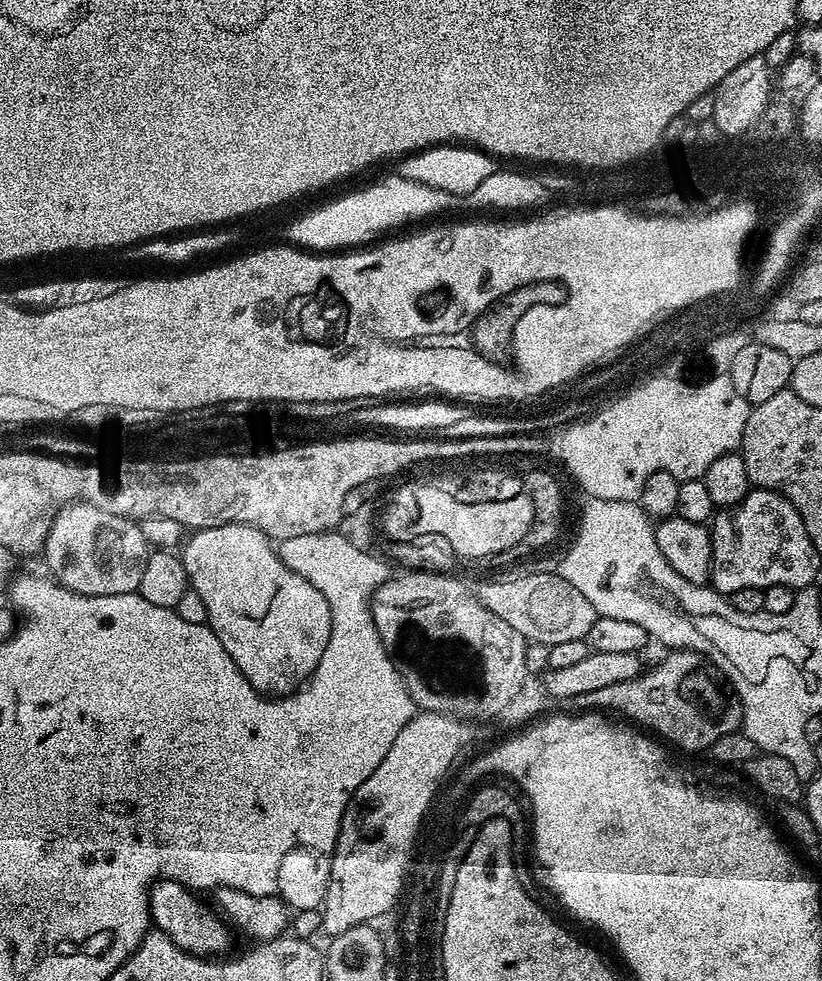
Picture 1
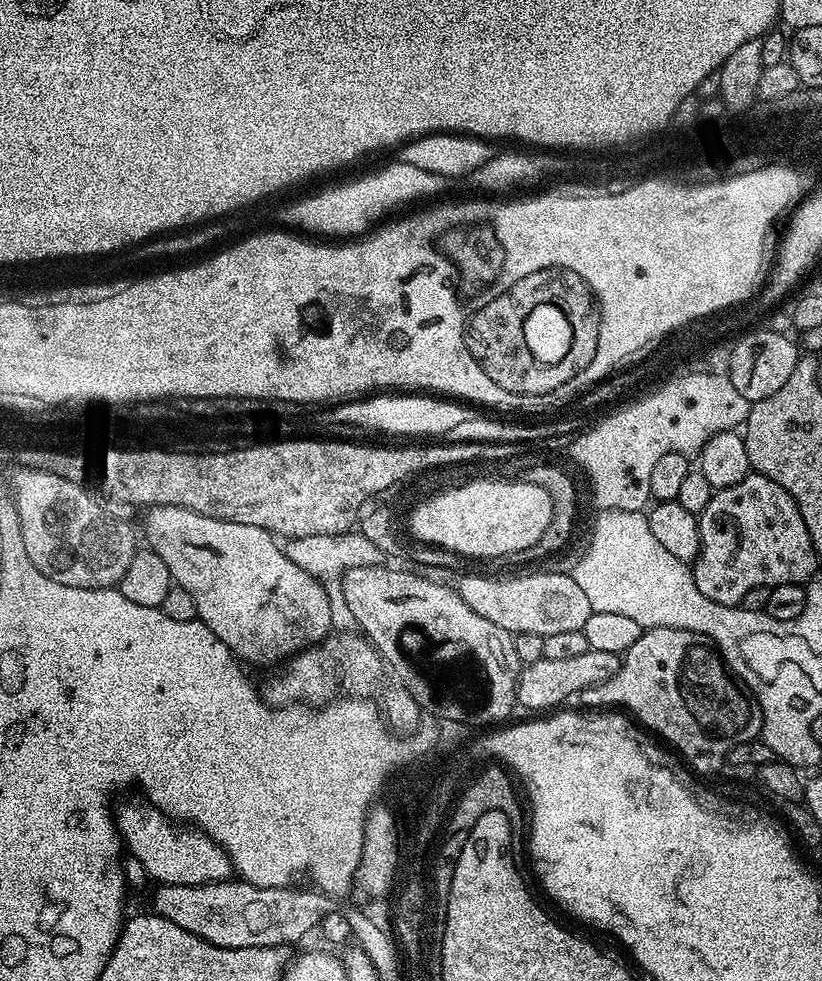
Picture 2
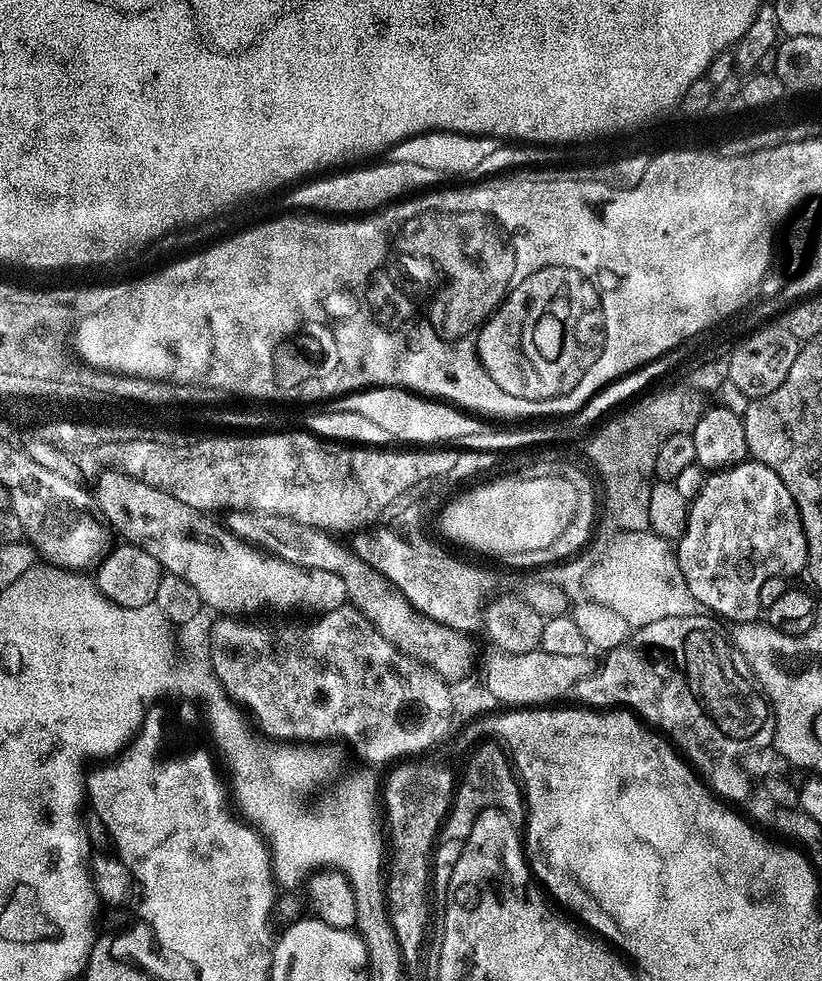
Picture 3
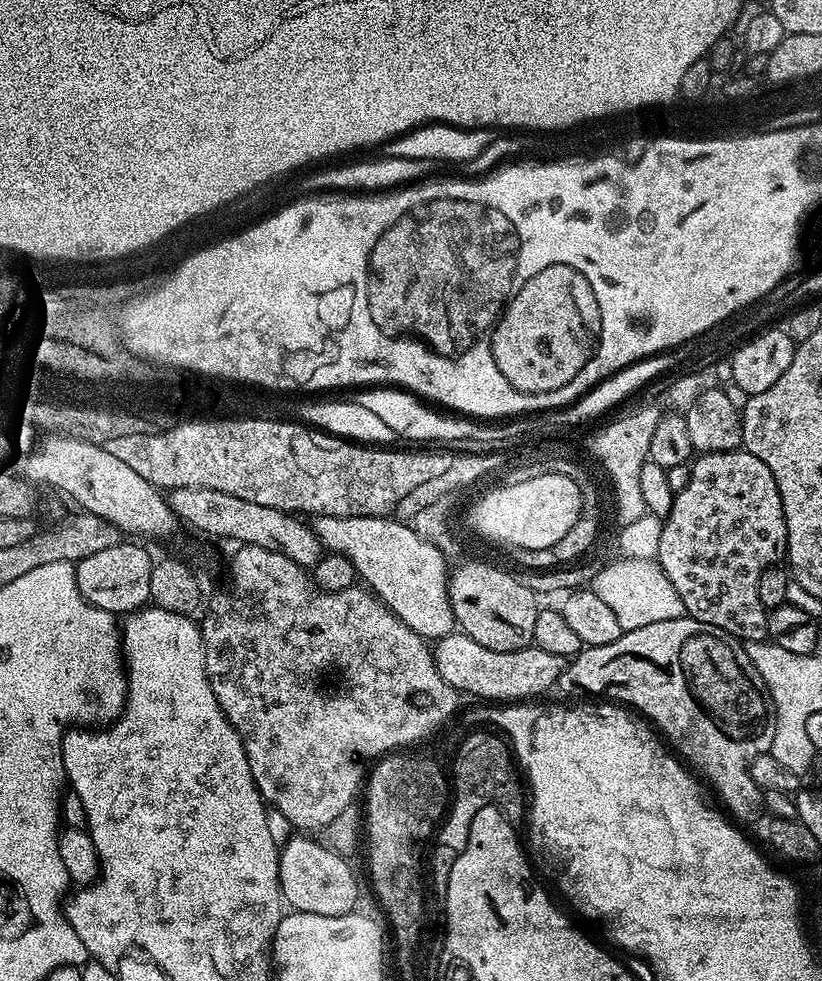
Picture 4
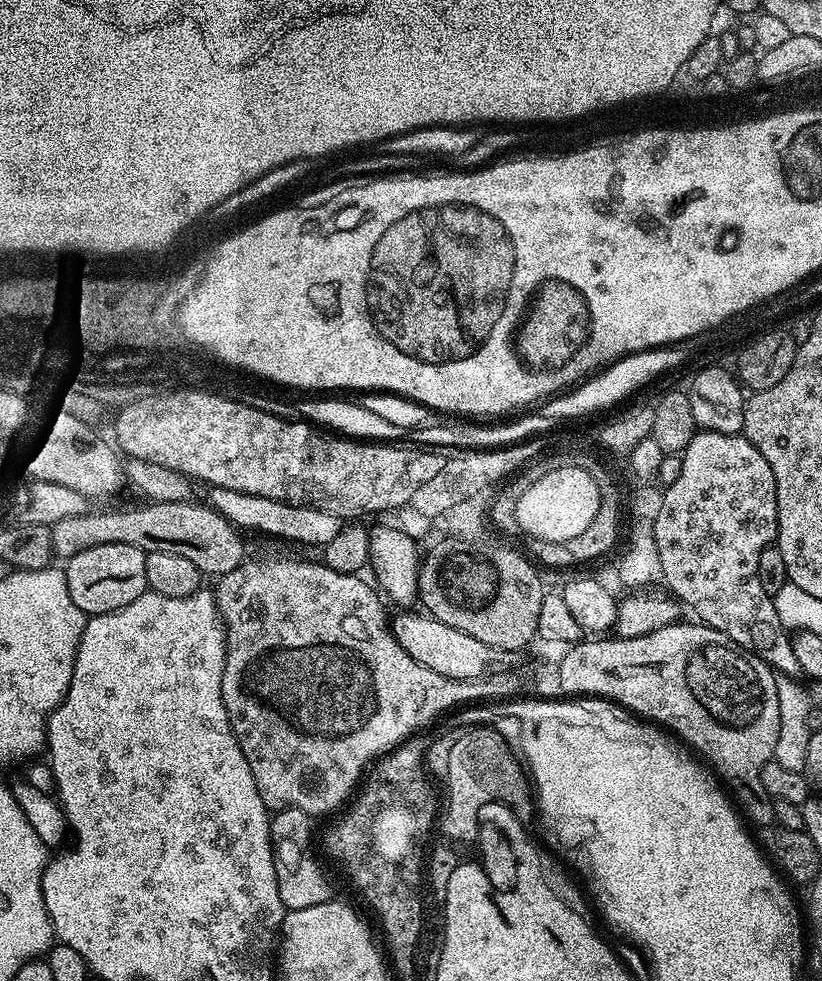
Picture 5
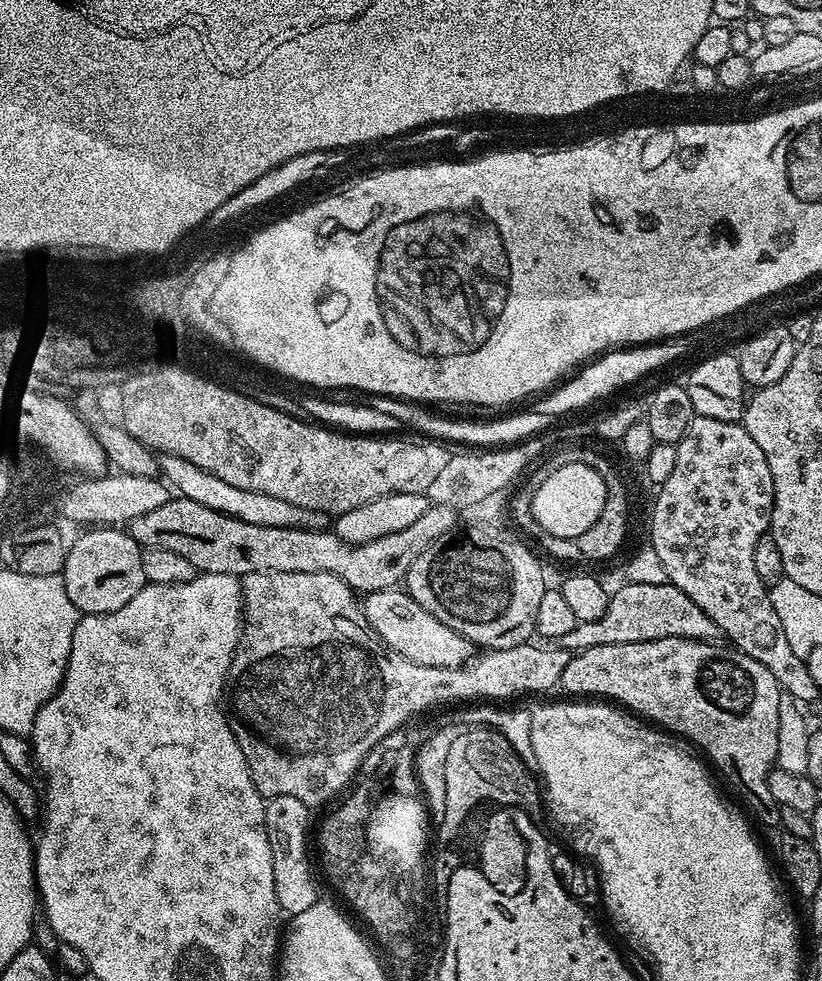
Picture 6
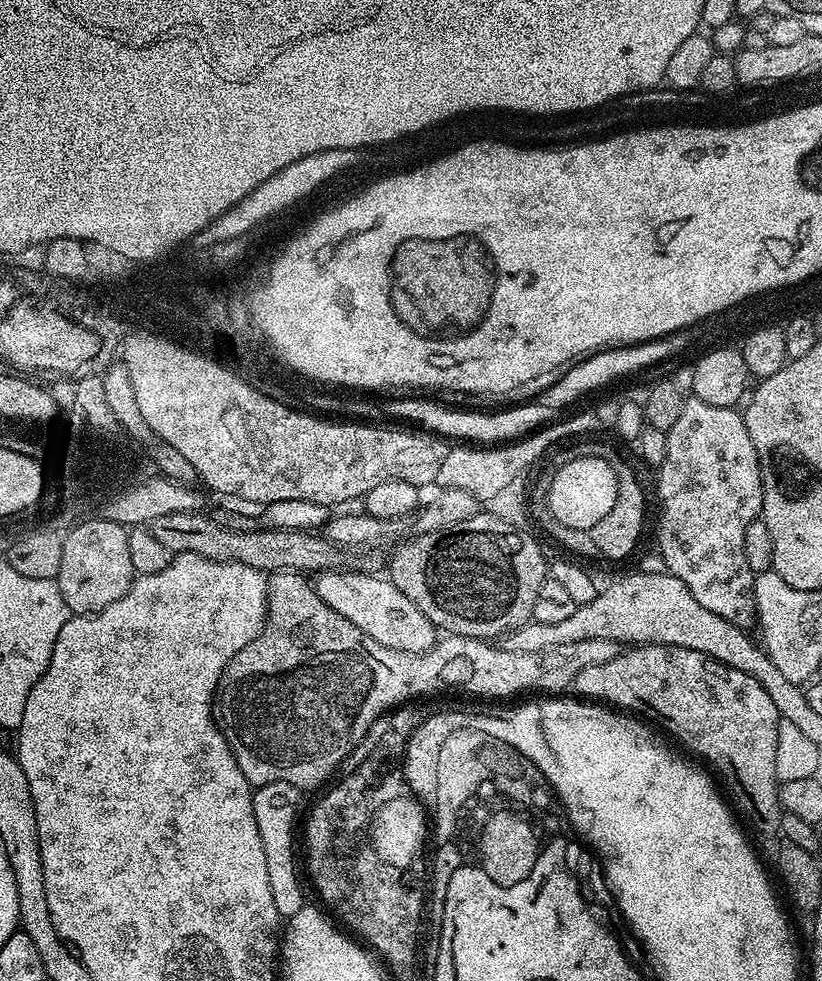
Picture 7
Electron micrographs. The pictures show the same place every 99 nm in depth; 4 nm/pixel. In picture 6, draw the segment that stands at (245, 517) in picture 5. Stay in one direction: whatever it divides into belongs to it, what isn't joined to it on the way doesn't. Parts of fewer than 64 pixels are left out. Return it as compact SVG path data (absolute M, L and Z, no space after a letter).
M161 455L159 461L159 475L163 477L176 496L184 496L190 502L210 506L210 510L218 510L230 518L250 522L250 526L282 526L283 528L315 530L324 530L329 527L330 517L326 512L306 510L302 506L294 506L294 502L286 502L283 498L273 498L271 494L258 494L254 490L238 490L238 486L230 486L230 482L222 482L222 478L214 478L214 474L194 466L194 462L186 462L186 458Z

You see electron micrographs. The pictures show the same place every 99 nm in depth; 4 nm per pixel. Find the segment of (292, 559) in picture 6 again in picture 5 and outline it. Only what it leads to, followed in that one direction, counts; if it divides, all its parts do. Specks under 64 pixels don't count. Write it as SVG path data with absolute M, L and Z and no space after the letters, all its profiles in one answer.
M144 502L141 508L116 508L113 512L85 510L82 514L62 518L62 522L51 525L53 553L57 557L67 558L94 546L138 546L145 554L154 550L178 554L194 562L205 577L222 577L246 558L245 537L241 529L231 524L215 508L196 503Z

